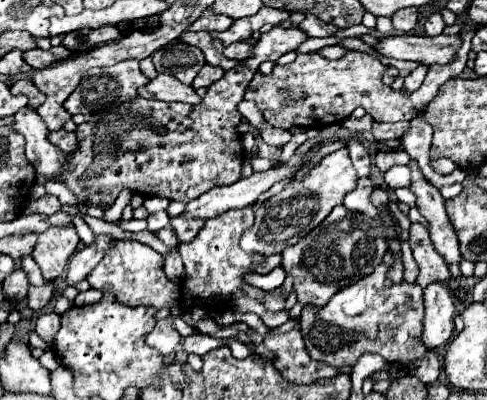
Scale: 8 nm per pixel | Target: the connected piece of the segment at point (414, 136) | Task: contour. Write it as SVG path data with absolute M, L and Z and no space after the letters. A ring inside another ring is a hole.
M419 110L417 116L409 122L409 130L401 136L401 142L405 146L405 152L417 160L423 176L435 186L441 188L445 184L455 184L455 182L463 182L467 178L467 172L461 168L455 168L455 174L449 176L441 176L437 174L431 166L429 166L429 150L431 150L431 138L433 138L433 128L431 124L427 124L427 120L423 118L425 110Z

